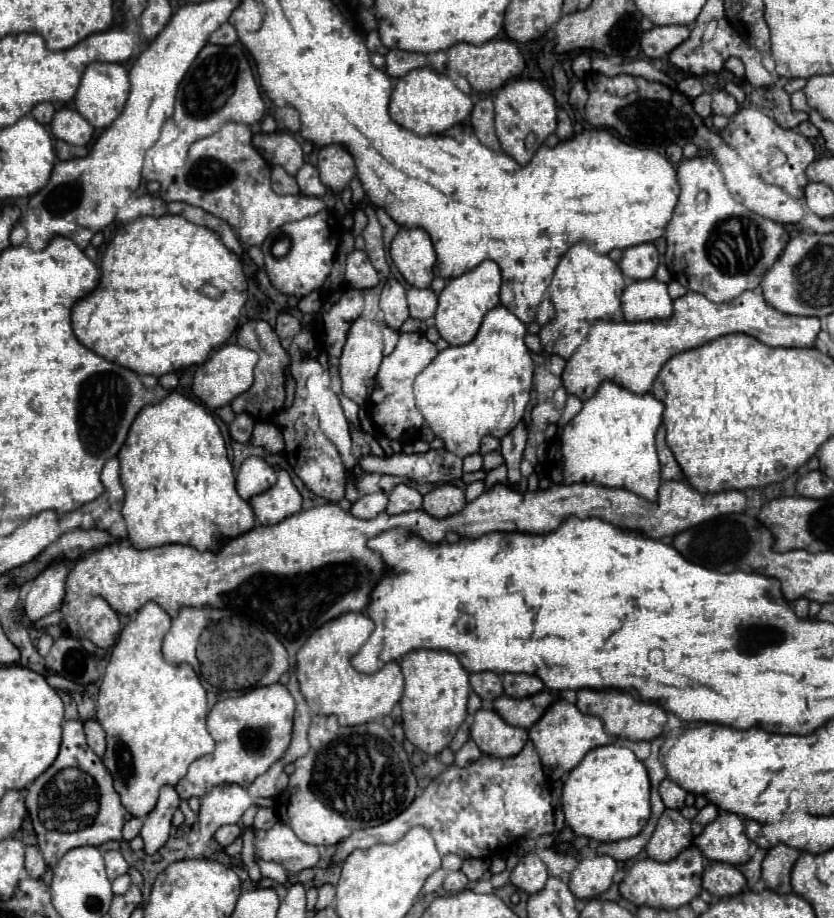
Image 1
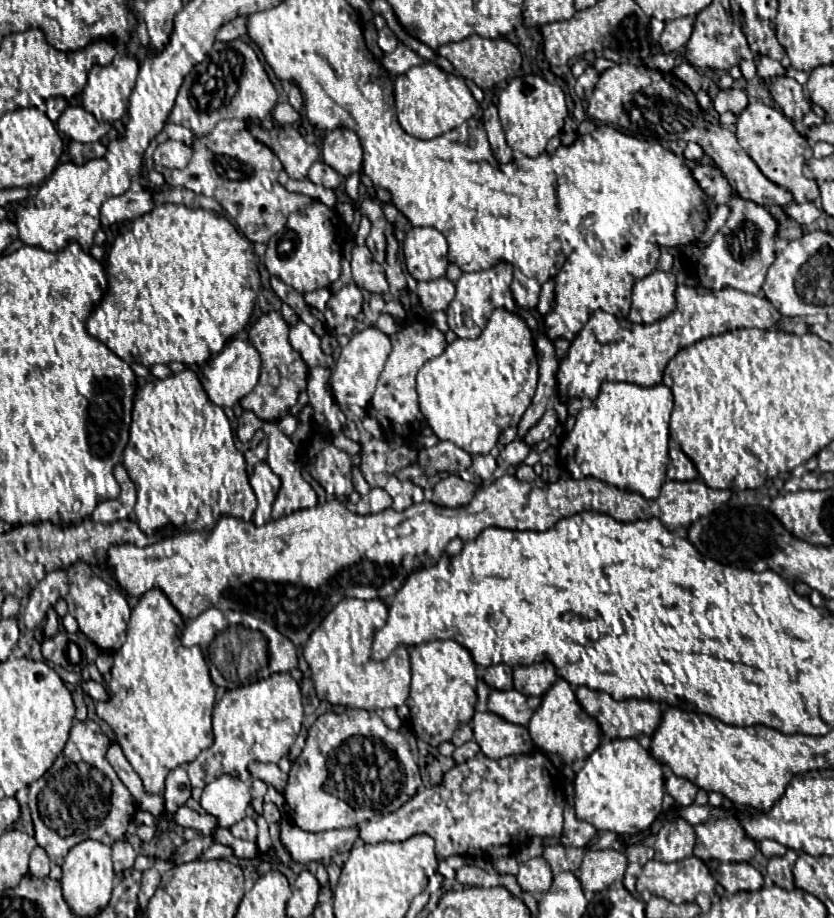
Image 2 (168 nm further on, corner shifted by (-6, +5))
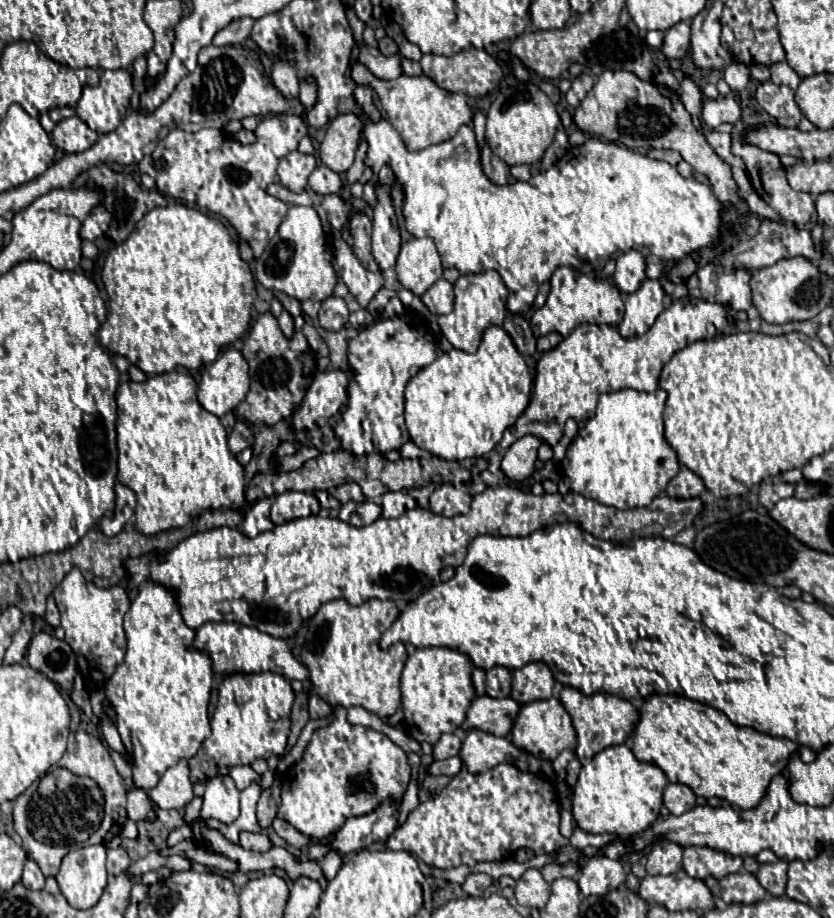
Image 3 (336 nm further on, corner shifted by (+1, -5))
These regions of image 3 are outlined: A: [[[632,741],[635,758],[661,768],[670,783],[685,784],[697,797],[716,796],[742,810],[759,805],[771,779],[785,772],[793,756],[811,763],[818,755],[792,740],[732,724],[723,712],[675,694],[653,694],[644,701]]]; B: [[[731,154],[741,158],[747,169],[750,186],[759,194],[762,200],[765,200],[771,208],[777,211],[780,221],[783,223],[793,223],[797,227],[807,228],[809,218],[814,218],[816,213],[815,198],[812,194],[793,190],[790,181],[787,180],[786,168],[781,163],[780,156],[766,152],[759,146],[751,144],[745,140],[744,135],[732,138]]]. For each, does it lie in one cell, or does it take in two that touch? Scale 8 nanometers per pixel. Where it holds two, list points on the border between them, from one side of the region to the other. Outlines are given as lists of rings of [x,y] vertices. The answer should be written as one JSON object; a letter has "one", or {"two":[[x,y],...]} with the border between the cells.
{"A":"one","B":"one"}

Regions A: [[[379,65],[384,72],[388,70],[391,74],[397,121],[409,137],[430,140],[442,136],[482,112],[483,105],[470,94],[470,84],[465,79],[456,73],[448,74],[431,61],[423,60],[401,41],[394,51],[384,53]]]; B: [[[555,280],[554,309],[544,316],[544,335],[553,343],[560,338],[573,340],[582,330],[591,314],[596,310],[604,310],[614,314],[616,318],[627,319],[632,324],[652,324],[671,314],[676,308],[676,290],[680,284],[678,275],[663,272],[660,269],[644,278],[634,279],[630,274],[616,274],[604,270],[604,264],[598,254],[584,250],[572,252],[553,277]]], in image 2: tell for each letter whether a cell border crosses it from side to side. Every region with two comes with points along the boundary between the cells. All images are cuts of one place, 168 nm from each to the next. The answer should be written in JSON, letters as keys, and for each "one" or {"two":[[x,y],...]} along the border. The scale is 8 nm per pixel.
{"A":{"two":[[424,60],[421,64],[413,65],[403,73],[392,78]]},"B":{"two":[[635,279],[631,290],[627,319]]}}

